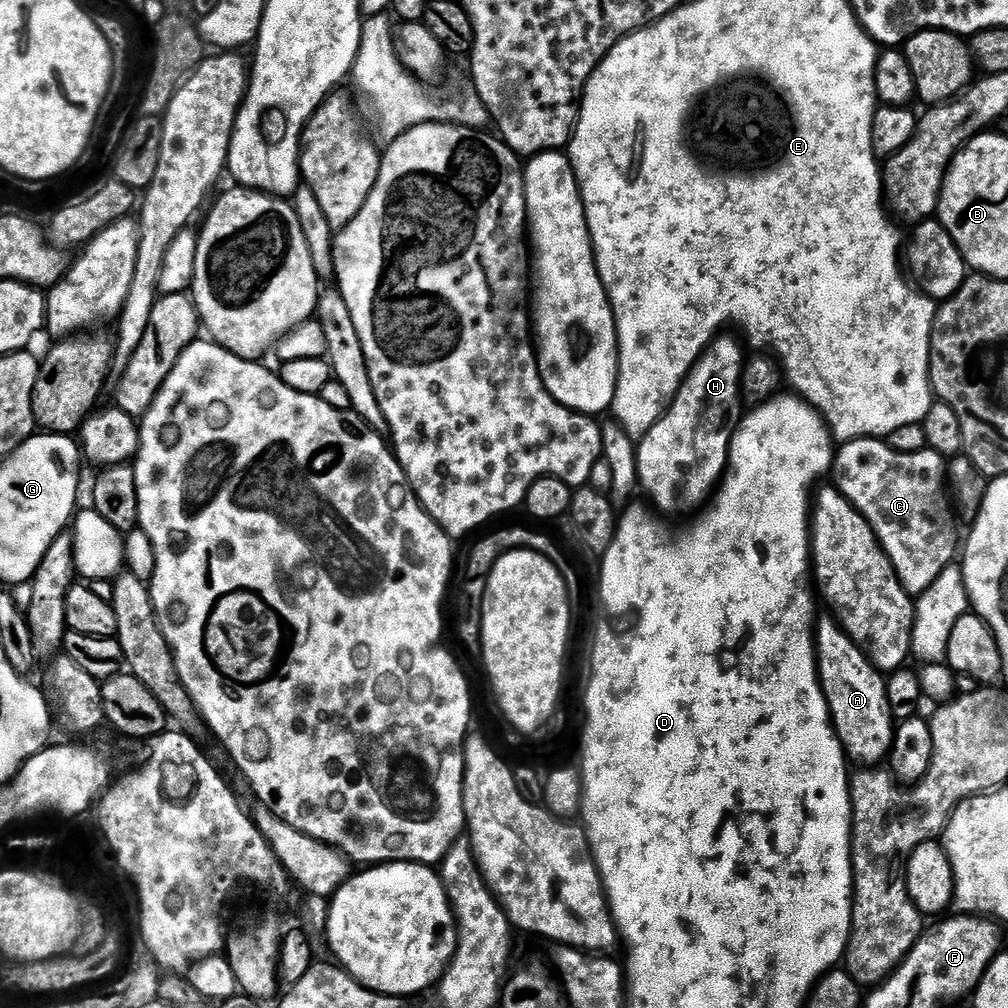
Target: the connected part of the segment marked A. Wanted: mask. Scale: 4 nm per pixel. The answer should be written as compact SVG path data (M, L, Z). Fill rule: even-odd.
M821 619L816 625L816 667L820 669L820 685L836 737L853 765L883 765L889 759L897 729L886 698L885 677L835 619L827 619Z

